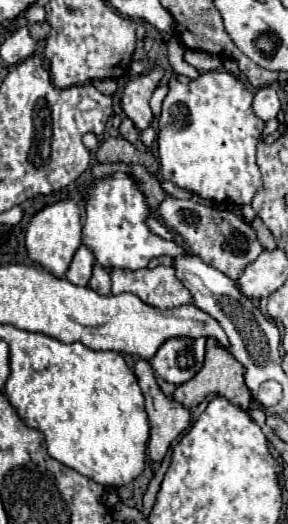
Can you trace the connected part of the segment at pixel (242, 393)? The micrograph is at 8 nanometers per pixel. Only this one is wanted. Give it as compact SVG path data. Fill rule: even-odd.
M210 340L206 344L206 360L204 360L202 370L194 376L194 380L188 380L186 384L178 386L174 390L174 394L172 394L172 400L186 406L186 408L196 408L210 394L218 394L220 398L226 398L228 402L240 406L242 410L248 410L248 406L252 402L250 390L244 384L244 368L242 368L242 364L238 364L238 360L230 352L226 352L224 348L218 348L218 344L214 344L214 340Z

